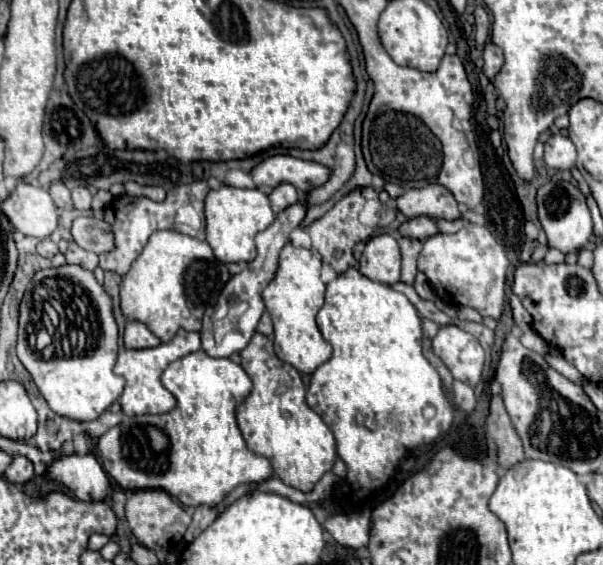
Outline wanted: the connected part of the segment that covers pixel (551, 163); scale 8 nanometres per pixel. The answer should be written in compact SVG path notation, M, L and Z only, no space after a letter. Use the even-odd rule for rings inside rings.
M551 134L545 142L545 164L555 170L571 170L575 166L575 146L563 134Z

